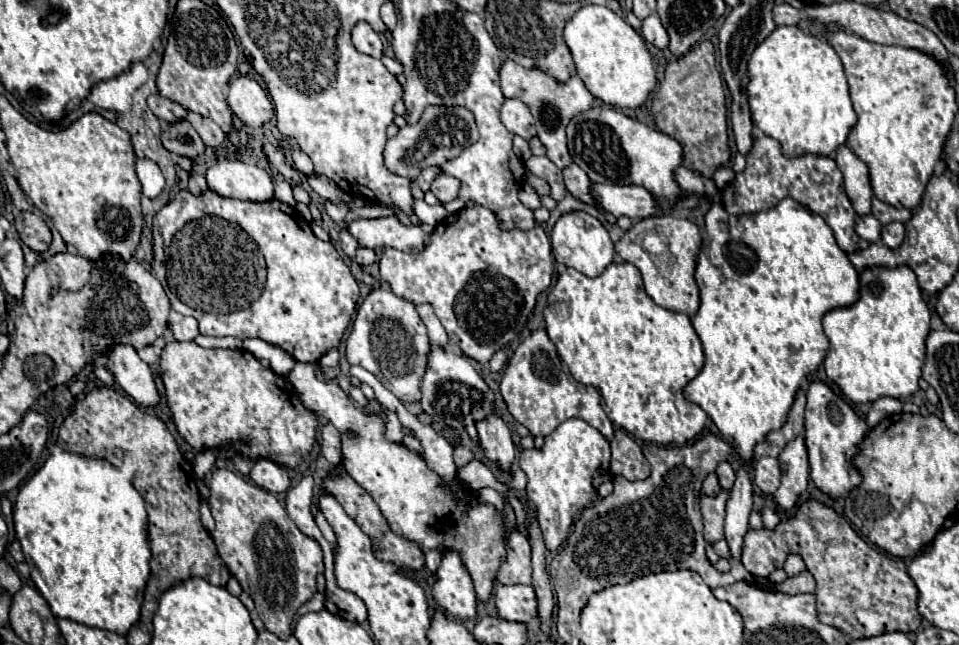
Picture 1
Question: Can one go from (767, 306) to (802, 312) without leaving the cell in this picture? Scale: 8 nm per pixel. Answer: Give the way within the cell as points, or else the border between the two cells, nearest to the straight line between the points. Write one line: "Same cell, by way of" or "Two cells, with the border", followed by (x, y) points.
Same cell, by way of (786, 311), (797, 313)

